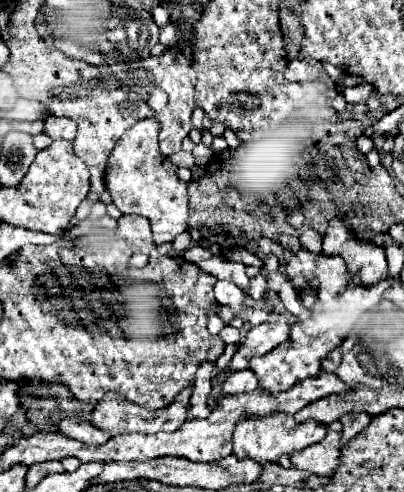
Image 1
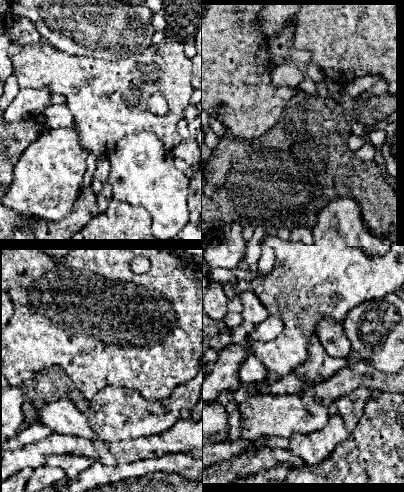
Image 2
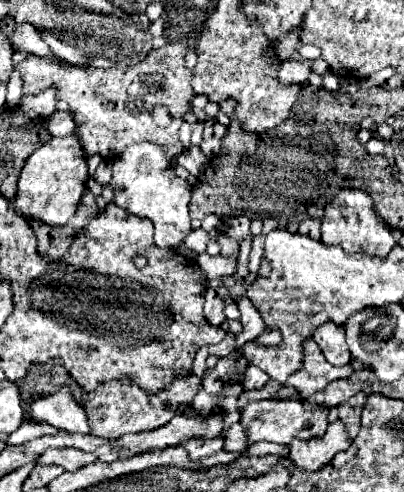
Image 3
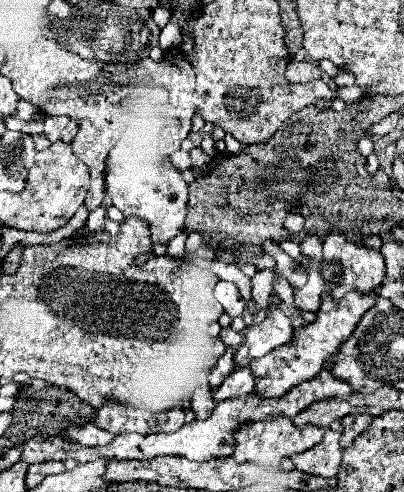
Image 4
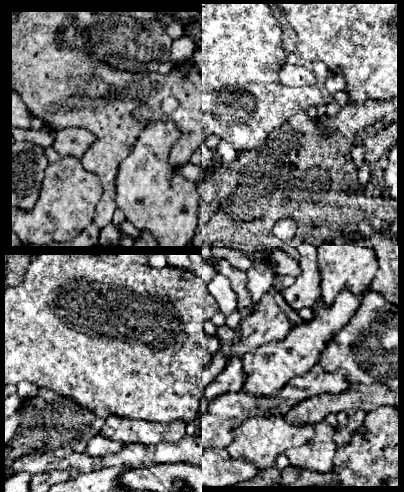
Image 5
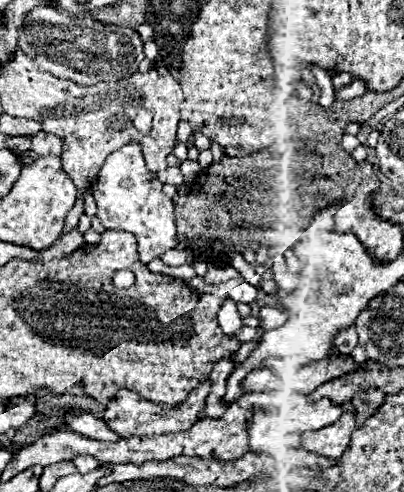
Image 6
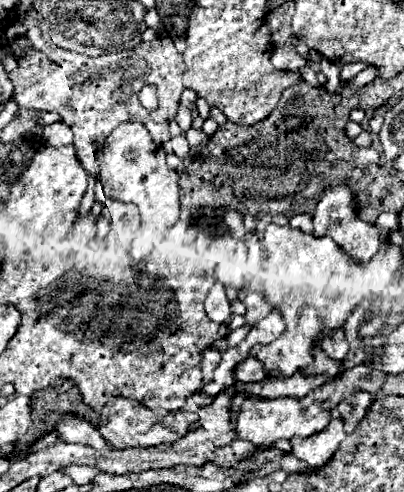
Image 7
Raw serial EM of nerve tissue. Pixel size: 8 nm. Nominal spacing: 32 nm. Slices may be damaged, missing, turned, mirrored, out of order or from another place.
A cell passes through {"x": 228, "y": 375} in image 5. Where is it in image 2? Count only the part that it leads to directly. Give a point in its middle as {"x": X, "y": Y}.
{"x": 253, "y": 371}

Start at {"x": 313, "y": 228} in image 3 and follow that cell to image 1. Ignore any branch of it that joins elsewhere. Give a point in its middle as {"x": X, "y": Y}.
{"x": 313, "y": 242}

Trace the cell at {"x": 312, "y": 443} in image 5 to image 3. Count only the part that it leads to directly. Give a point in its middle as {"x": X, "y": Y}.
{"x": 310, "y": 456}

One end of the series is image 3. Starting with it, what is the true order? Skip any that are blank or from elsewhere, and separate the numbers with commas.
3, 2, 7, 6, 1, 4, 5

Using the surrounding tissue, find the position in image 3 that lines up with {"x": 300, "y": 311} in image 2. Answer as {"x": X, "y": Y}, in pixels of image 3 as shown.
{"x": 299, "y": 320}

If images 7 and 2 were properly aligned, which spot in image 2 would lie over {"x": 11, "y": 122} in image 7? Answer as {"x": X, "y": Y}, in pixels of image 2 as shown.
{"x": 12, "y": 105}

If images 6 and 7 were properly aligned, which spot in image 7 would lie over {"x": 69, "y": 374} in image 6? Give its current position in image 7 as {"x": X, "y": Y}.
{"x": 93, "y": 369}

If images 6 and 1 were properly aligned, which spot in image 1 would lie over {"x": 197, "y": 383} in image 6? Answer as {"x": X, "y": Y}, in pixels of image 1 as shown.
{"x": 183, "y": 382}

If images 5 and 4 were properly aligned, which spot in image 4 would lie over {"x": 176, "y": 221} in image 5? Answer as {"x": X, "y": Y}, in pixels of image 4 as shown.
{"x": 165, "y": 209}

